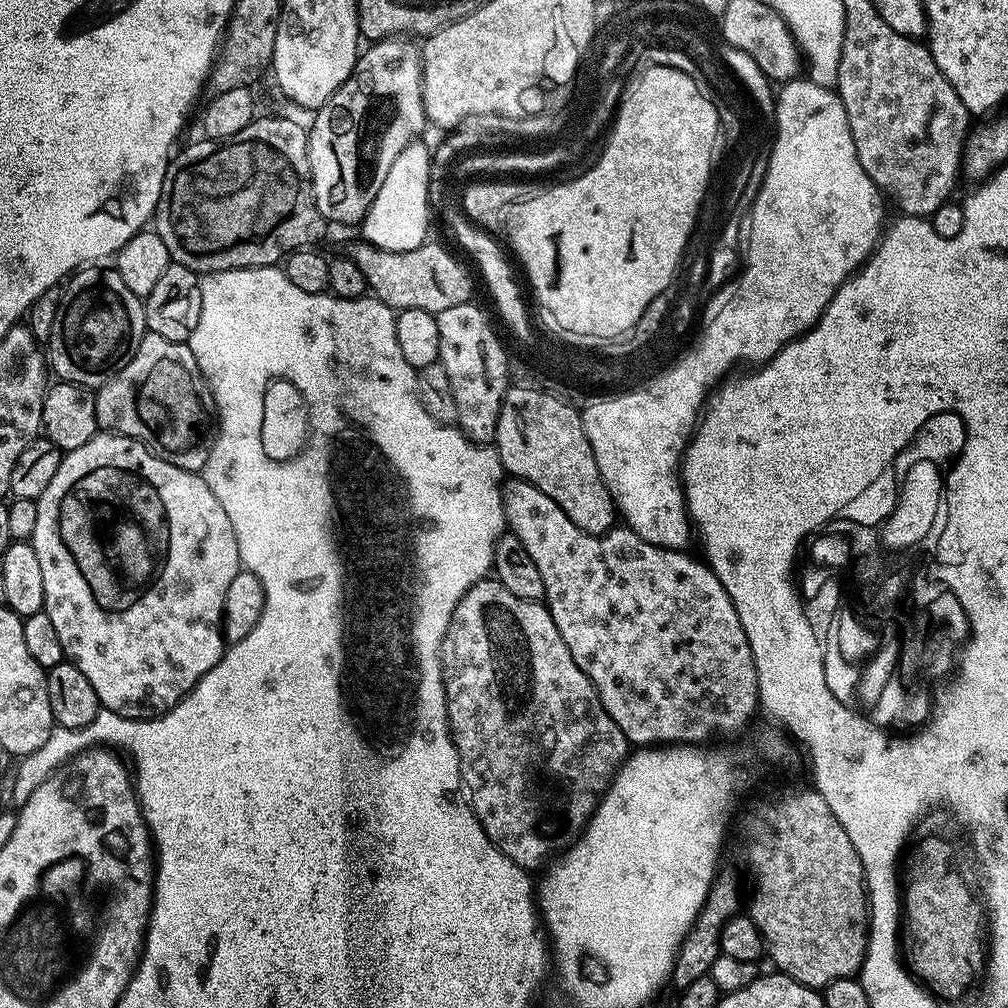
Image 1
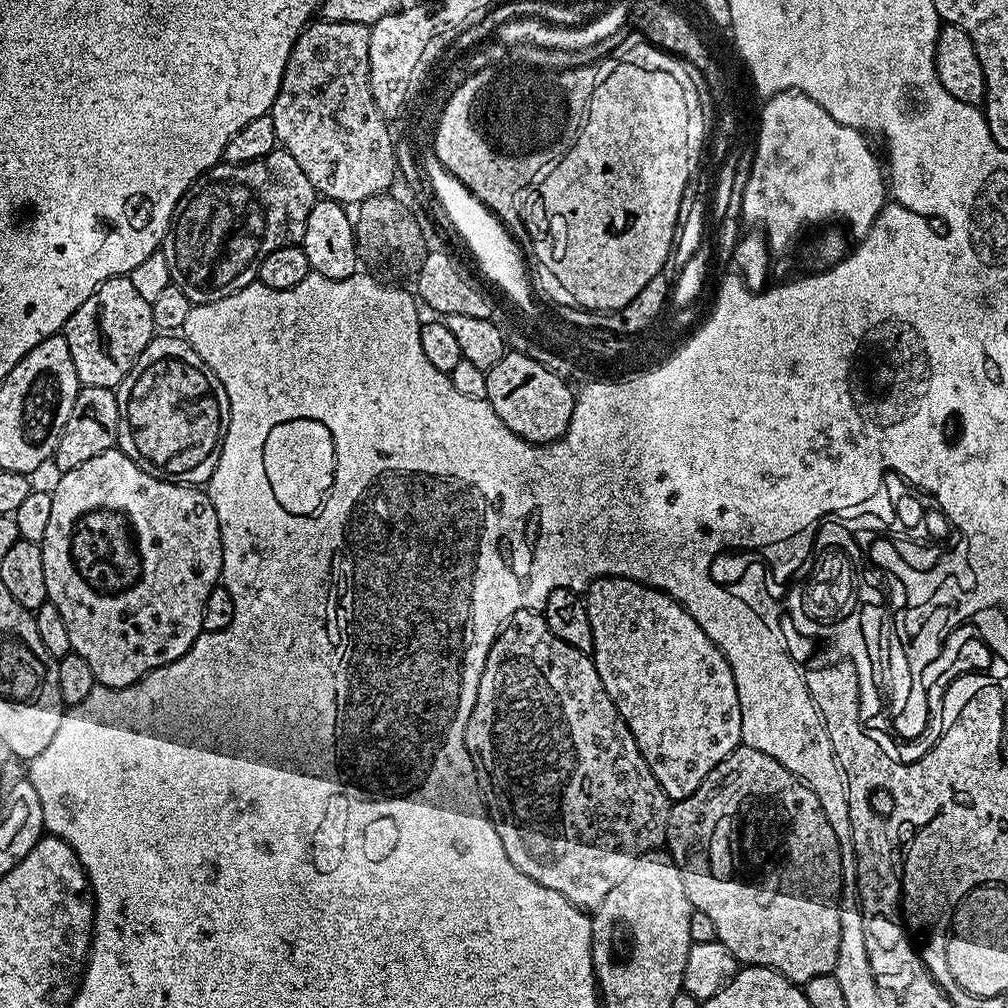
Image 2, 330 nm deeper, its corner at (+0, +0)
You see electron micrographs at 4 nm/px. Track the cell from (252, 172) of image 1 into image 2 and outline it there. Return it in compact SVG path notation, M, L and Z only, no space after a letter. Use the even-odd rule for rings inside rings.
M277 150L266 154L261 160L246 162L245 164L226 164L223 162L215 164L176 203L176 212L172 215L172 223L169 224L168 233L164 236L162 251L166 258L166 266L170 266L172 283L178 286L178 290L182 290L182 294L186 294L186 298L192 300L193 305L209 304L242 290L247 284L253 283L259 277L262 258L266 258L266 254L270 254L270 250L278 250L287 244L300 244L303 241L306 218L310 218L310 210L316 205L317 199L316 188L310 182L310 178L306 178L306 174L302 174L302 166L298 166L298 162L294 162L294 158L289 152Z

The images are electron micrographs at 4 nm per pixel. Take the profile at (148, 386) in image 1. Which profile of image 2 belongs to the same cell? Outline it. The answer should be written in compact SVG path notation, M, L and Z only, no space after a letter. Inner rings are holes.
M176 334L153 335L115 394L118 398L116 442L121 452L159 480L207 485L222 454L230 402L218 398L214 370L198 358L187 340Z

